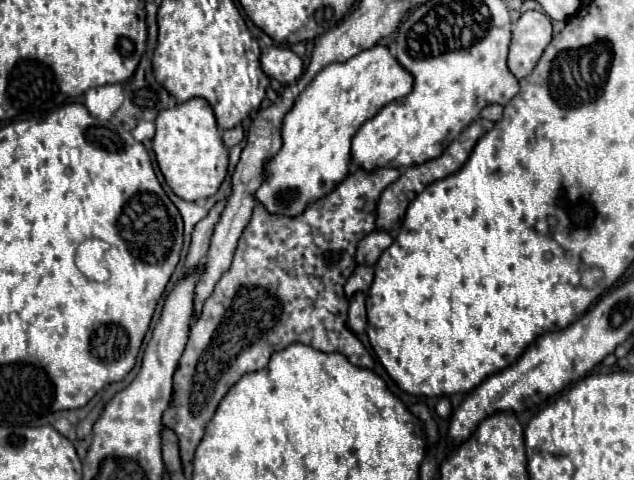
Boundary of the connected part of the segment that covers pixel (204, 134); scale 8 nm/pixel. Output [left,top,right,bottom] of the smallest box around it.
[153,98,229,202]

